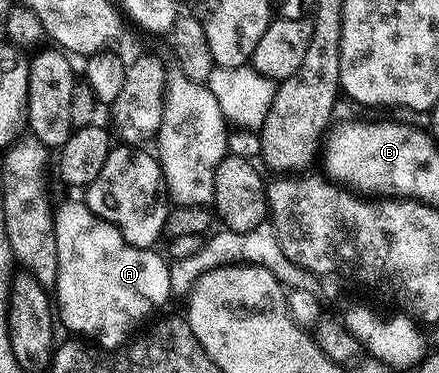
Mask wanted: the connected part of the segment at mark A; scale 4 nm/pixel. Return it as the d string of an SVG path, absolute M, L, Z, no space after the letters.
M83 200L61 203L54 211L53 221L57 240L57 280L53 294L57 299L57 318L62 329L64 326L72 330L75 333L72 335L90 340L106 351L126 346L132 335L144 325L142 322L173 298L168 259L162 253L155 254L154 249L142 250L129 244L116 226L97 217Z

